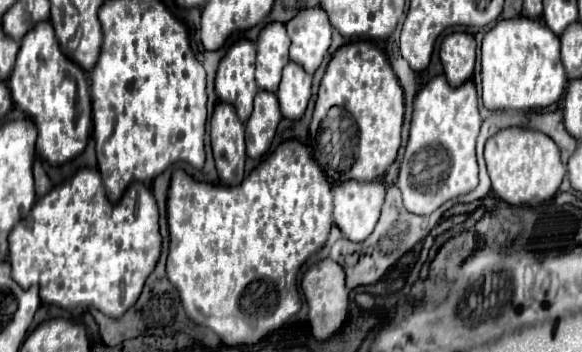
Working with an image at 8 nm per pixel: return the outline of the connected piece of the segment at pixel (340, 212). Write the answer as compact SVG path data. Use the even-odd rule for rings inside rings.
M345 181L333 189L333 217L343 237L365 241L381 213L385 187L379 181Z

